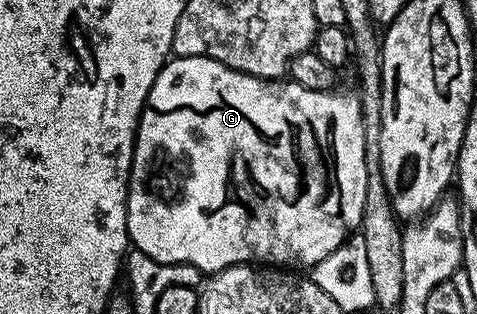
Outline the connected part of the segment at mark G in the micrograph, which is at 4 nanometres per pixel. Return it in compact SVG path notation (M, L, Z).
M179 56L170 59L162 68L161 73L155 78L151 86L149 96L145 100L145 109L141 111L141 119L137 122L137 141L133 144L133 168L129 171L129 197L127 198L127 230L132 247L138 252L147 254L152 260L158 260L164 264L190 264L199 269L203 274L216 274L224 268L233 268L237 264L250 266L284 266L289 270L309 270L313 265L329 260L337 249L346 243L349 231L356 229L361 223L363 214L363 202L367 194L367 166L365 165L365 131L363 130L363 118L361 117L361 102L356 95L348 96L338 90L318 90L316 88L304 88L292 82L281 80L260 80L258 76L248 76L246 72L240 72L234 68L223 66L223 62L215 62L206 56Z

